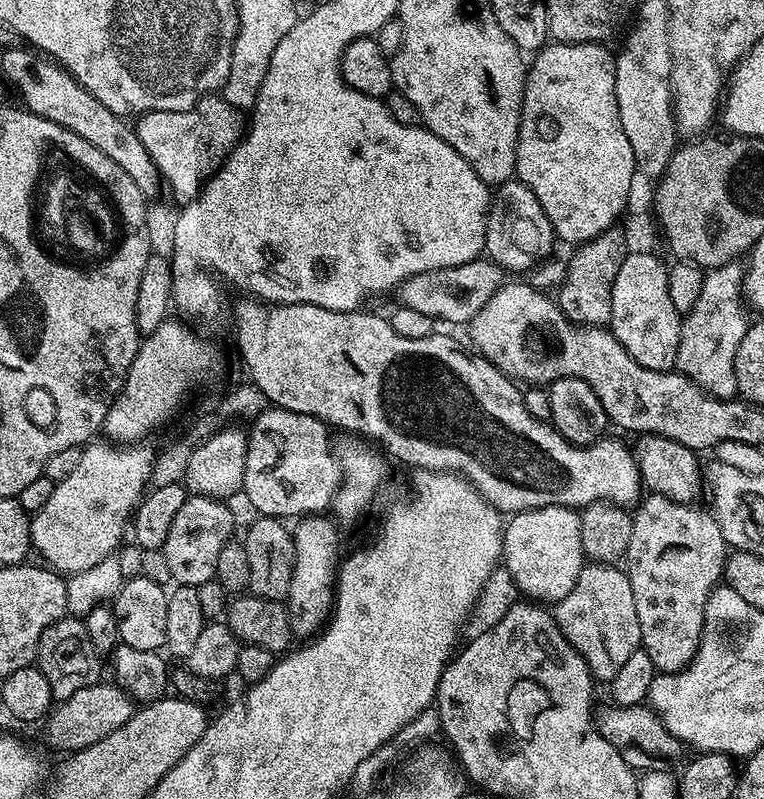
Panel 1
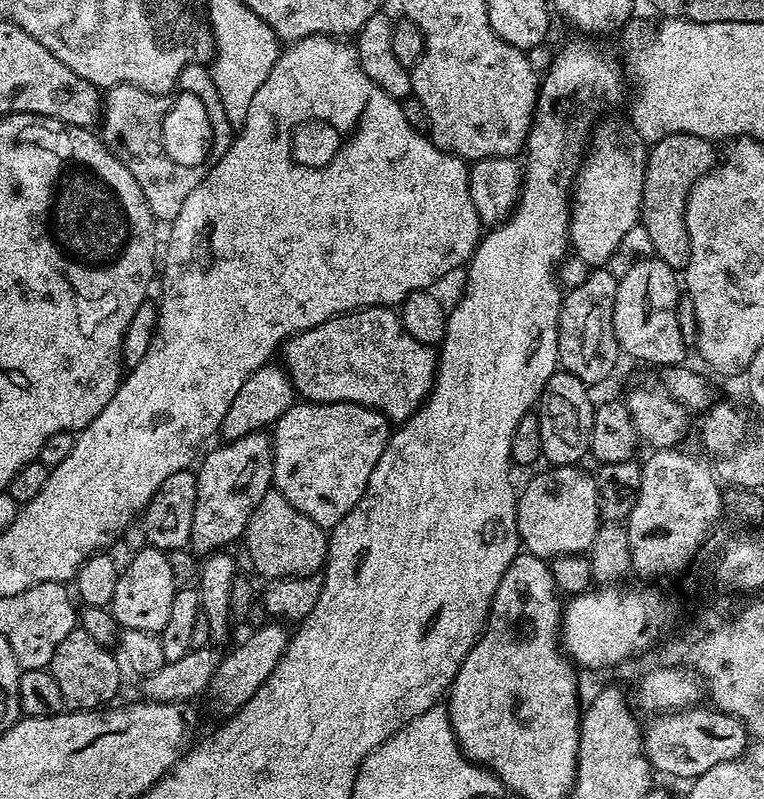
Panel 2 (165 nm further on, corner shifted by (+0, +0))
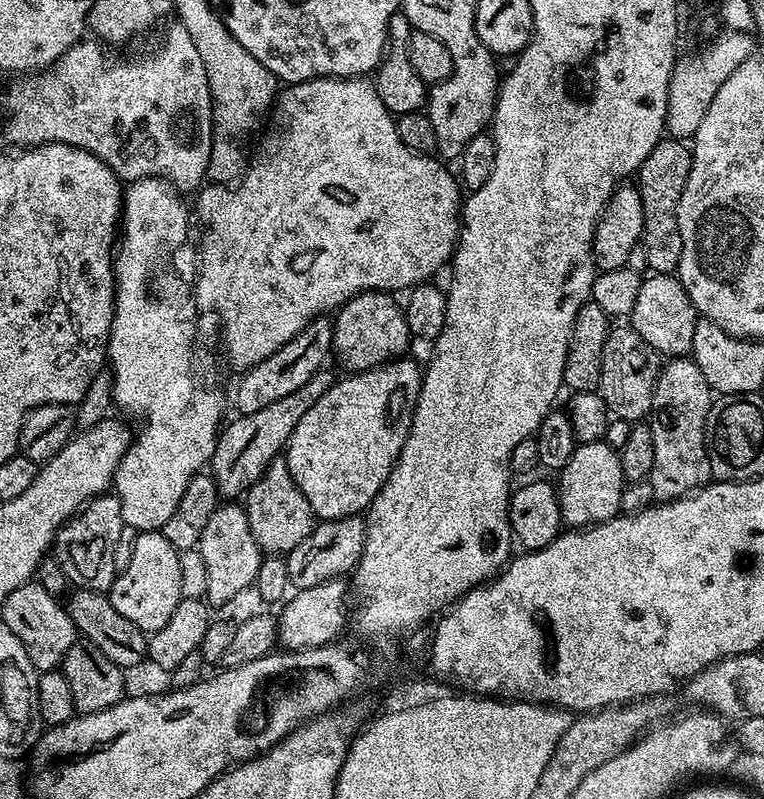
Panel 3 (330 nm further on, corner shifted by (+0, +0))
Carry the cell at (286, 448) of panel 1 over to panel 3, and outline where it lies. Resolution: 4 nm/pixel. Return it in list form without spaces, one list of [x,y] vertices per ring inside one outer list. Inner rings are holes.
[[[408,359],[391,360],[389,364],[383,364],[365,372],[345,375],[343,377],[345,380],[337,379],[333,383],[332,388],[326,390],[326,394],[318,397],[314,402],[314,406],[310,406],[310,410],[306,410],[306,415],[302,417],[302,422],[298,422],[298,426],[294,426],[294,430],[290,434],[286,445],[288,469],[298,486],[298,490],[302,490],[306,502],[310,502],[313,517],[320,520],[337,520],[338,518],[346,518],[347,516],[355,516],[363,513],[368,505],[371,504],[372,499],[378,494],[378,490],[382,490],[382,486],[386,482],[388,475],[392,472],[392,468],[396,464],[396,459],[400,456],[402,446],[410,434],[412,415],[416,412],[416,403],[418,402],[418,394],[420,393],[420,381],[422,379],[421,365],[418,366],[414,361]]]

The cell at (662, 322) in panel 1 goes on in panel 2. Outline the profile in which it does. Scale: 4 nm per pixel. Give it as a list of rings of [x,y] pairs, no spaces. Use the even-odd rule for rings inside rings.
[[[649,258],[649,260],[640,260],[637,264],[632,262],[627,265],[624,276],[616,282],[614,318],[612,319],[614,334],[620,343],[620,351],[625,357],[633,356],[644,364],[660,364],[661,369],[685,363],[686,341],[682,338],[682,330],[678,330],[678,302],[681,295],[682,288],[678,283],[677,269],[666,266],[666,262]]]

